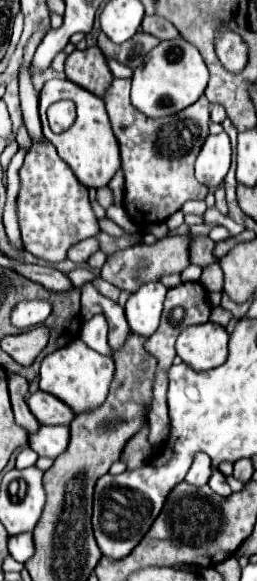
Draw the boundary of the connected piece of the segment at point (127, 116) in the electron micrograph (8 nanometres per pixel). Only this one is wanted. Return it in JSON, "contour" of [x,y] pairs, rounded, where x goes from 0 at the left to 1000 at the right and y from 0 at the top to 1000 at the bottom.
{"contour":[[[444,136],[405,164],[405,177],[444,232],[467,246],[490,301],[475,353],[521,384],[646,380],[724,346],[802,339],[809,322],[770,315],[755,305],[755,277],[817,219],[817,174],[794,164],[677,198],[584,205],[506,181],[506,136]]]}

